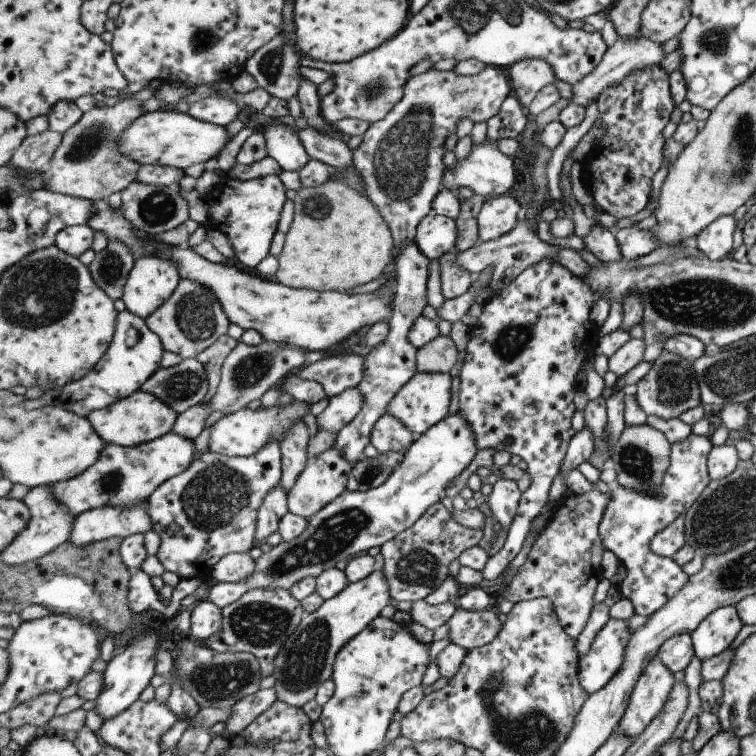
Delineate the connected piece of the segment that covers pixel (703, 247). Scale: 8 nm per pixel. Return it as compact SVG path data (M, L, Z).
M733 215L720 216L702 228L693 238L692 245L710 261L725 258L731 252L731 235L735 226Z

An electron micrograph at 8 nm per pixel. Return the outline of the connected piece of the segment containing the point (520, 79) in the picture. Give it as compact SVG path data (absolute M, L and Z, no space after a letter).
M523 59L515 63L510 72L510 81L516 96L526 110L541 89L557 79L554 66L543 59Z

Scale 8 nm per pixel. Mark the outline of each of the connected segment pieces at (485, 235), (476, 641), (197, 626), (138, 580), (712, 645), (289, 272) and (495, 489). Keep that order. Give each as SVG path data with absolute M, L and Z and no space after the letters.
M513 196L487 198L478 214L478 231L482 242L507 235L519 222L521 204Z
M458 607L448 622L449 640L468 651L488 645L499 636L504 627L497 614L495 607L484 611L468 611Z
M199 600L191 611L189 634L198 642L206 642L222 629L223 613L214 602Z
M137 570L129 582L129 604L135 614L147 610L163 611L166 606L158 591L153 588L151 577L143 570Z
M734 605L714 610L689 634L694 655L700 661L717 656L730 646L741 626Z
M333 177L327 182L324 182L321 186L315 188L301 187L297 190L297 194L294 199L296 204L295 216L289 229L286 243L281 254L278 256L280 265L278 273L275 279L282 282L284 285L296 288L296 289L313 289L314 291L325 292L325 291L339 291L349 292L353 290L355 286L361 286L361 284L367 284L375 278L379 278L381 274L384 274L386 266L394 260L394 234L392 233L391 227L388 222L382 217L382 213L378 210L378 207L370 201L367 195L363 194L360 190L354 189L351 185L348 185L343 178Z
M500 477L492 486L487 503L494 515L493 518L509 530L514 518L518 516L521 500L522 493L517 482Z

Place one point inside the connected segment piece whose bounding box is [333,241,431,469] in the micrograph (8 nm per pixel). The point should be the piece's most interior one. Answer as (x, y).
(390, 365)

